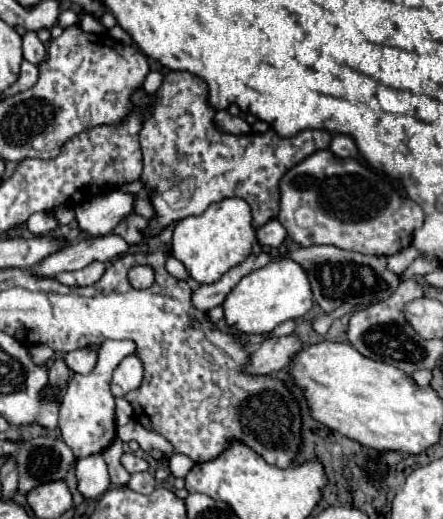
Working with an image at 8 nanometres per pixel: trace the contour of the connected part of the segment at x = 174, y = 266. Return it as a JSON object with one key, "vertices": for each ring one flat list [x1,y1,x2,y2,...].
{"vertices":[[167,257,167,263,165,263,165,267,167,267,167,271,173,275,173,277,177,277,177,279,185,279,187,281,187,273,185,273,185,267,181,265,181,261,177,261,175,257]]}

